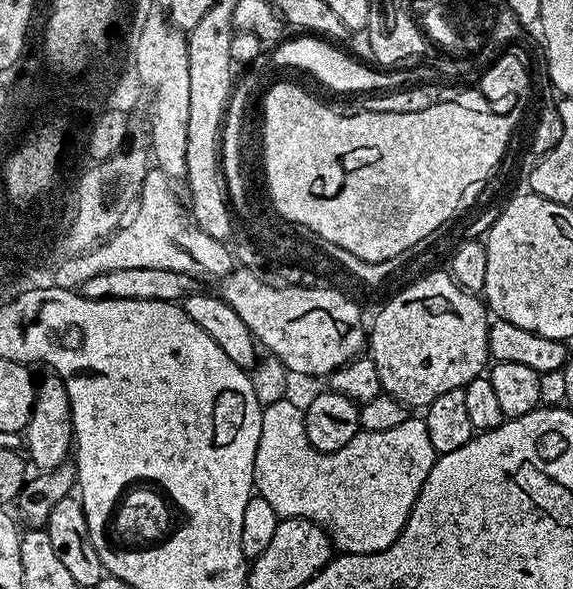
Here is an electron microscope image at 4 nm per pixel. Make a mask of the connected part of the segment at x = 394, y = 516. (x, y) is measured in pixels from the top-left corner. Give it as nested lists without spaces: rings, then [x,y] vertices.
[[[284,399],[272,405],[263,406],[261,439],[257,443],[257,455],[255,456],[255,489],[257,490],[258,496],[264,497],[272,505],[273,511],[277,511],[277,515],[281,519],[285,517],[300,517],[301,519],[309,519],[313,523],[320,525],[327,532],[327,536],[331,538],[332,546],[340,554],[380,553],[389,548],[401,535],[401,531],[411,514],[411,509],[415,506],[415,501],[419,497],[419,493],[424,489],[423,484],[425,483],[425,479],[435,468],[436,456],[433,443],[429,443],[429,431],[427,430],[426,420],[422,416],[415,417],[415,415],[408,416],[405,423],[401,423],[397,427],[392,427],[389,431],[373,431],[372,433],[360,431],[353,439],[349,439],[349,443],[345,443],[345,447],[341,447],[341,451],[318,453],[309,443],[309,439],[305,435],[303,409],[300,406],[295,406],[290,399]]]

